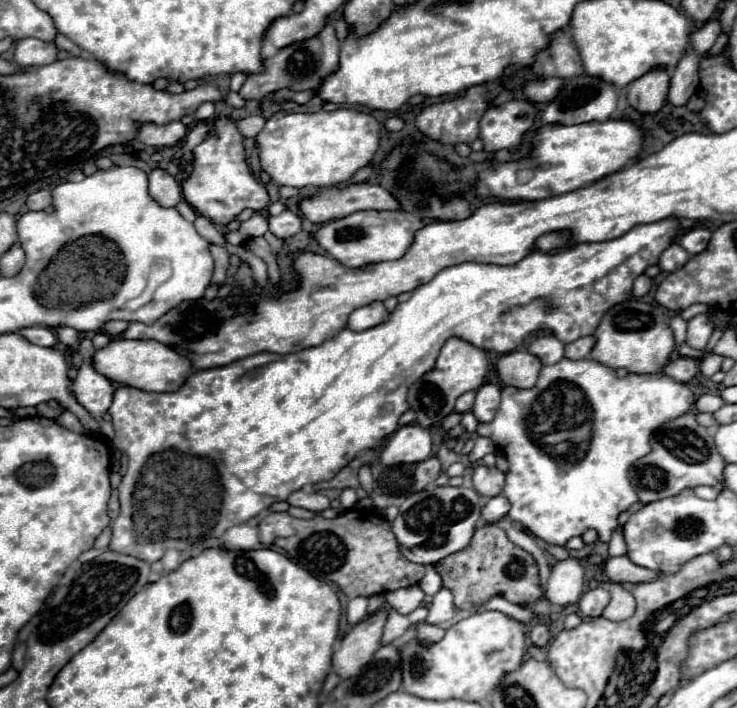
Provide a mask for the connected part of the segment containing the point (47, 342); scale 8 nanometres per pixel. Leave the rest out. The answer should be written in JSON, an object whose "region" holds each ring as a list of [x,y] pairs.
{"region":[[[36,325],[36,327],[26,327],[18,331],[22,337],[26,337],[30,343],[42,345],[42,347],[54,347],[56,345],[56,337],[52,333],[50,327],[46,325]]]}

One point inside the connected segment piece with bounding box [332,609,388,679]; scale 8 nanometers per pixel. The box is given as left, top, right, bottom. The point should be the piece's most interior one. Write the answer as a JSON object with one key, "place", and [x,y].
{"place":[358,647]}

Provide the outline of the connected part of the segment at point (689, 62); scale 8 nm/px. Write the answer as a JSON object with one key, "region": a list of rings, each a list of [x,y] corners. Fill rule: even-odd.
{"region":[[[688,51],[688,55],[682,57],[682,61],[672,71],[670,93],[668,93],[670,105],[682,107],[696,93],[696,89],[700,85],[700,81],[698,81],[698,61],[700,61],[700,57],[694,51]]]}

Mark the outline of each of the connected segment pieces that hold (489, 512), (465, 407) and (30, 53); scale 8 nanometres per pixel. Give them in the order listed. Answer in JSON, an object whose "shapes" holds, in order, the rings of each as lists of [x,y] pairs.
{"shapes":[[[[498,495],[498,497],[488,499],[488,503],[484,505],[484,509],[482,509],[482,519],[486,519],[486,523],[496,523],[496,521],[500,521],[502,517],[506,517],[508,511],[510,511],[510,503],[506,501],[504,495]]],[[[468,391],[468,393],[464,393],[458,401],[456,401],[456,411],[458,413],[466,413],[466,411],[470,411],[472,409],[472,405],[474,405],[474,391]]],[[[26,37],[16,43],[14,61],[22,67],[42,67],[54,63],[56,59],[58,59],[58,49],[54,43],[38,41],[34,37]]]]}

